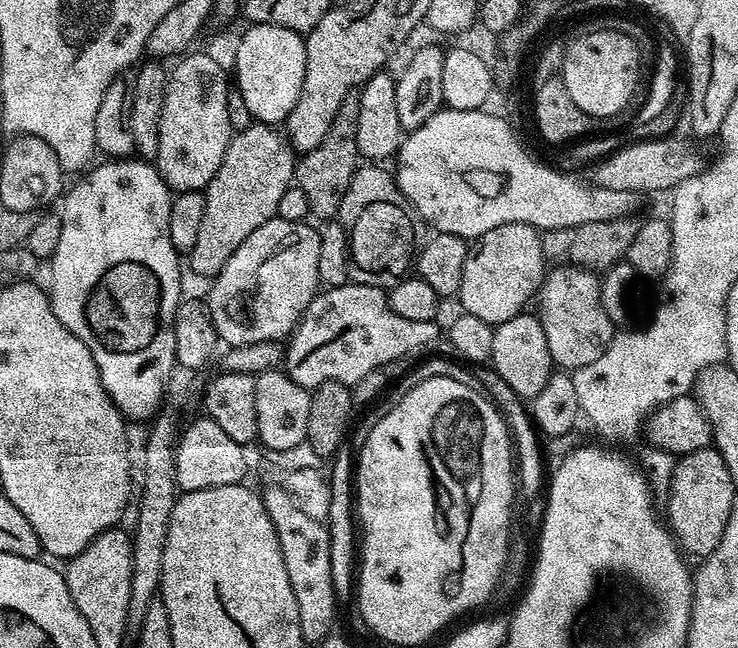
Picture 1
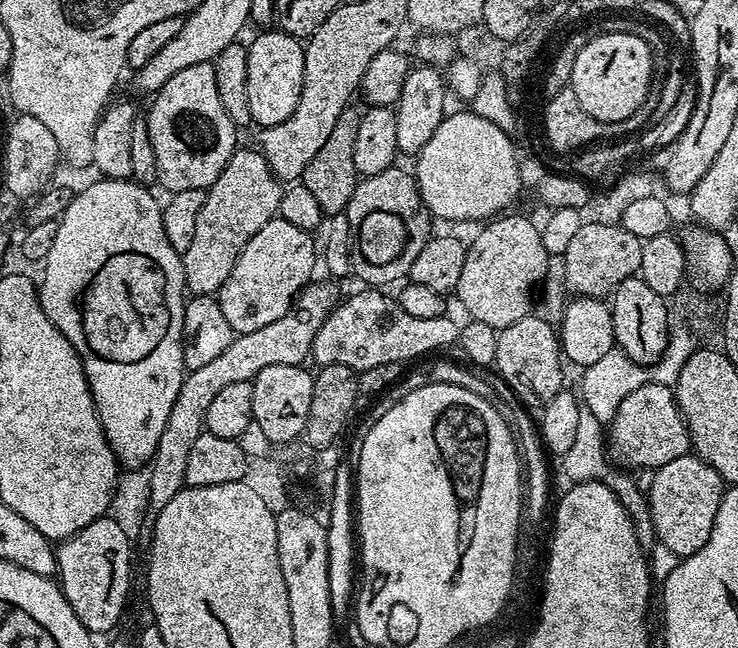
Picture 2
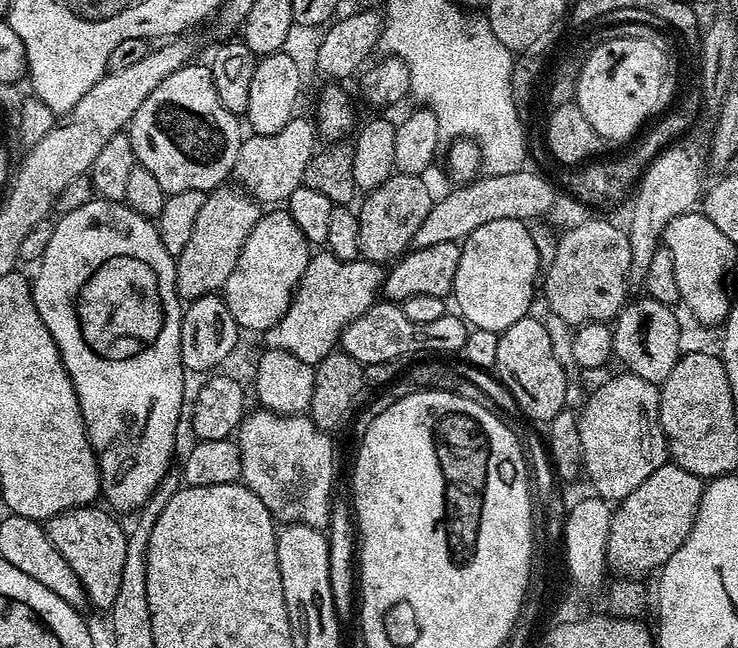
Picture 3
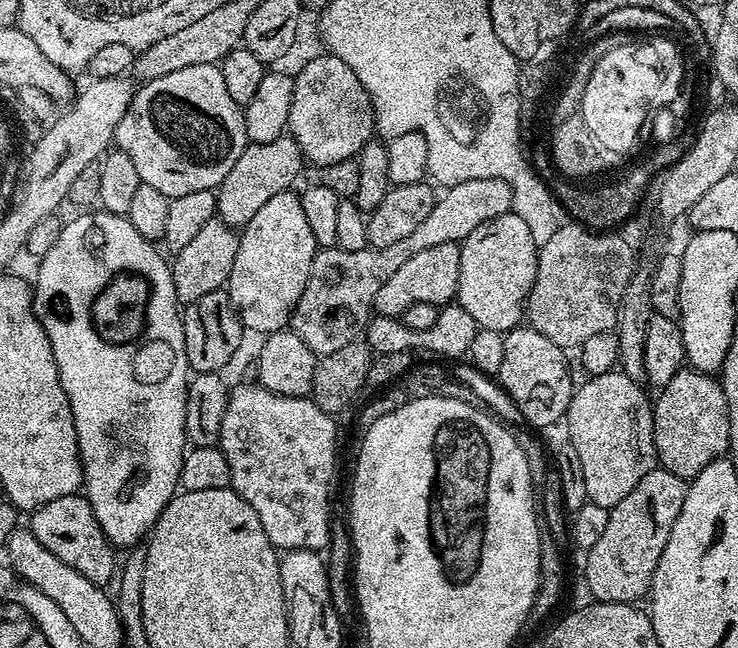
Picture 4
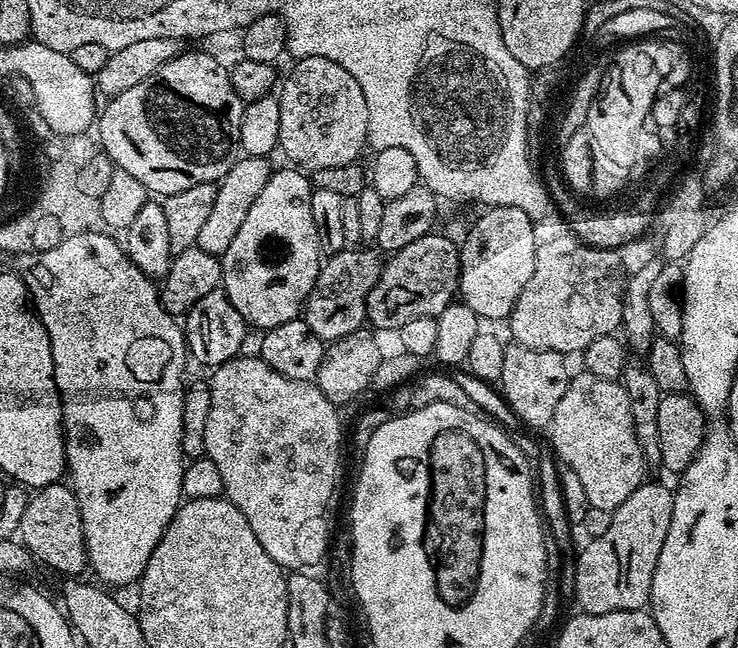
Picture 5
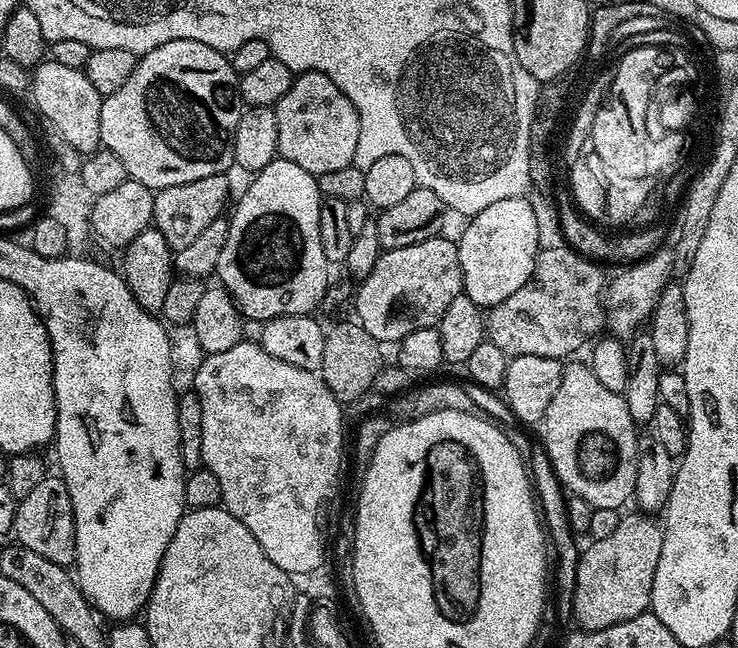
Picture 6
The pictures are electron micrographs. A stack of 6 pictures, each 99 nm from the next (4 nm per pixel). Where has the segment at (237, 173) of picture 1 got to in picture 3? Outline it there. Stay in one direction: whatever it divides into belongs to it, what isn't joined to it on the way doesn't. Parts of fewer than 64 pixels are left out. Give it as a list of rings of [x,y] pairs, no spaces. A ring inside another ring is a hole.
[[[221,186],[205,195],[190,242],[186,242],[186,250],[175,257],[176,292],[181,301],[191,302],[223,289],[226,278],[230,278],[230,274],[234,274],[234,266],[238,266],[238,254],[242,254],[242,246],[246,246],[250,230],[254,230],[260,221],[261,205],[247,191],[236,186],[228,187]]]

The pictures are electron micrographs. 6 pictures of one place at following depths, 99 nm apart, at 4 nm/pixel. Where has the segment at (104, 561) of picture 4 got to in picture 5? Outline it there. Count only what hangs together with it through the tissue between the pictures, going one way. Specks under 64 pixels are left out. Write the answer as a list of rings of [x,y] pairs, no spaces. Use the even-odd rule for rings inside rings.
[[[57,482],[45,488],[37,488],[29,495],[18,536],[39,563],[41,560],[46,567],[61,572],[61,577],[76,578],[83,573],[80,571],[88,568],[82,514],[78,510],[76,495],[67,483]]]

